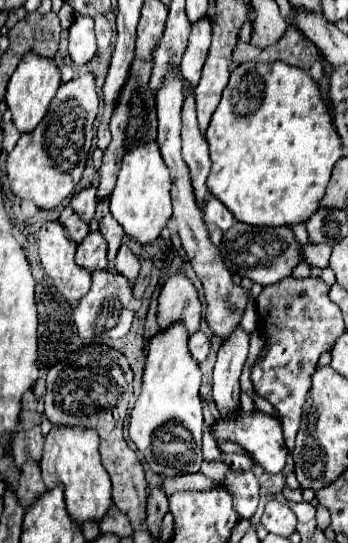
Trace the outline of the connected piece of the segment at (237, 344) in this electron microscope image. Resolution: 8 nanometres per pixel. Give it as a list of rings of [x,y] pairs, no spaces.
[[[237,326],[227,340],[223,340],[213,372],[213,400],[221,416],[229,416],[239,408],[239,376],[247,360],[249,334]]]

